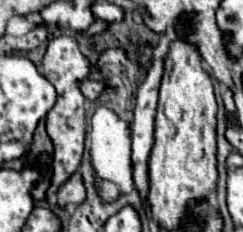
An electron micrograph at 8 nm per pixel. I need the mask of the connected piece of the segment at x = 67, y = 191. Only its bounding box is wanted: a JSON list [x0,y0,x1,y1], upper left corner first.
[58,171,86,205]

